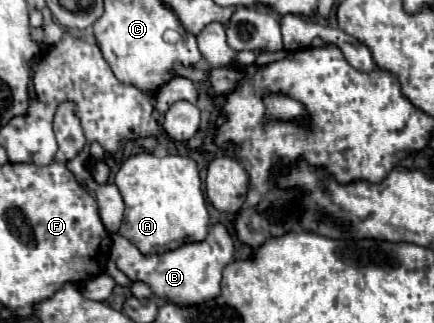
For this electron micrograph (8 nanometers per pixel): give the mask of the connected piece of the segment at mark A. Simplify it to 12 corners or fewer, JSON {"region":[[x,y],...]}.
{"region":[[138,153],[114,183],[142,255],[206,239],[190,157]]}

